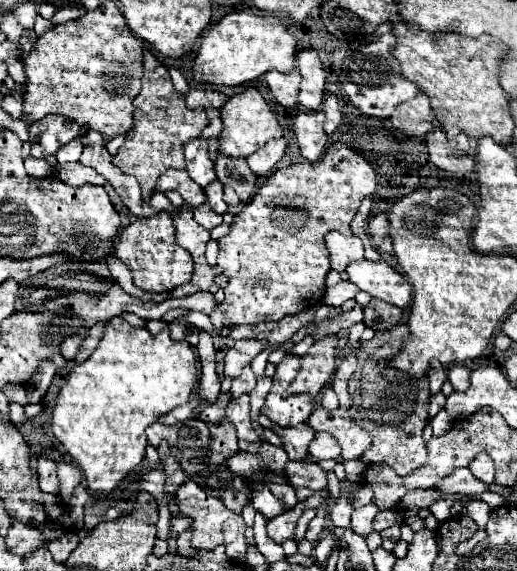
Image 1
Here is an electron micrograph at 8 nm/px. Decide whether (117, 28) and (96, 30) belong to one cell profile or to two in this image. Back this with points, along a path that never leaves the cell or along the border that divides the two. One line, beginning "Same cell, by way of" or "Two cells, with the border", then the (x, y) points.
Same cell, by way of (107, 31)

